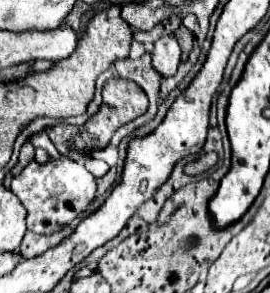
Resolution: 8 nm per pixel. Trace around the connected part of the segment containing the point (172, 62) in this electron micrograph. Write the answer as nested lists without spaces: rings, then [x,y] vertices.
[[[162,35],[152,49],[152,67],[162,77],[172,77],[180,63],[180,45],[174,35]]]

